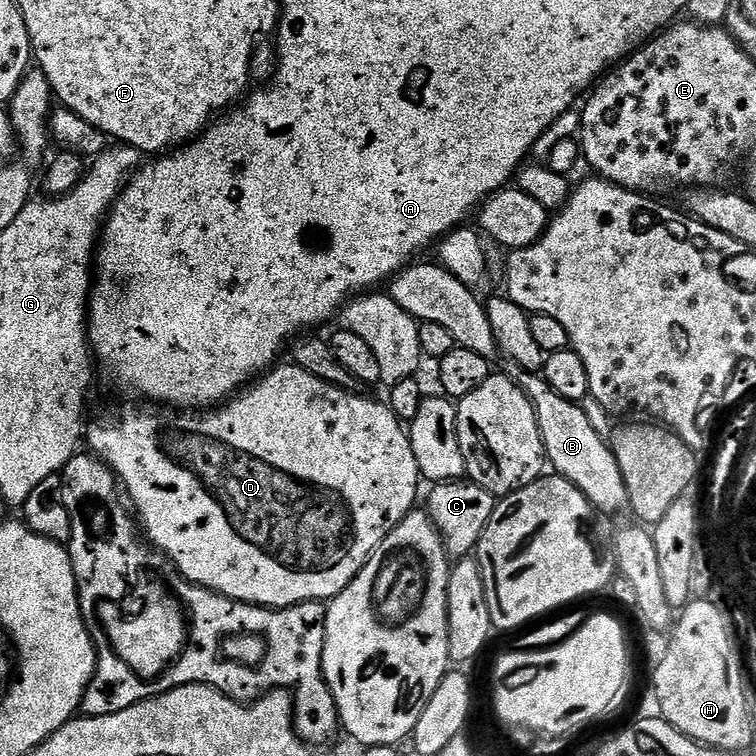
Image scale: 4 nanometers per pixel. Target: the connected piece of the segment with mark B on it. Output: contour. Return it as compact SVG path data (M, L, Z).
M517 371L514 379L536 408L536 421L540 436L544 439L544 455L547 463L554 467L555 475L564 476L592 503L599 513L612 512L619 504L628 504L626 484L612 453L609 441L586 418L583 407L575 400L562 398L558 390L550 390L543 375Z

